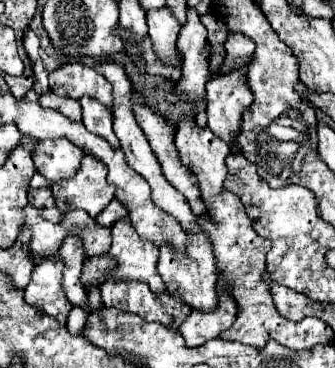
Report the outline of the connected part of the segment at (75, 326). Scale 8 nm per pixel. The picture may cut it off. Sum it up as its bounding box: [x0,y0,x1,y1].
[67,307,87,335]

